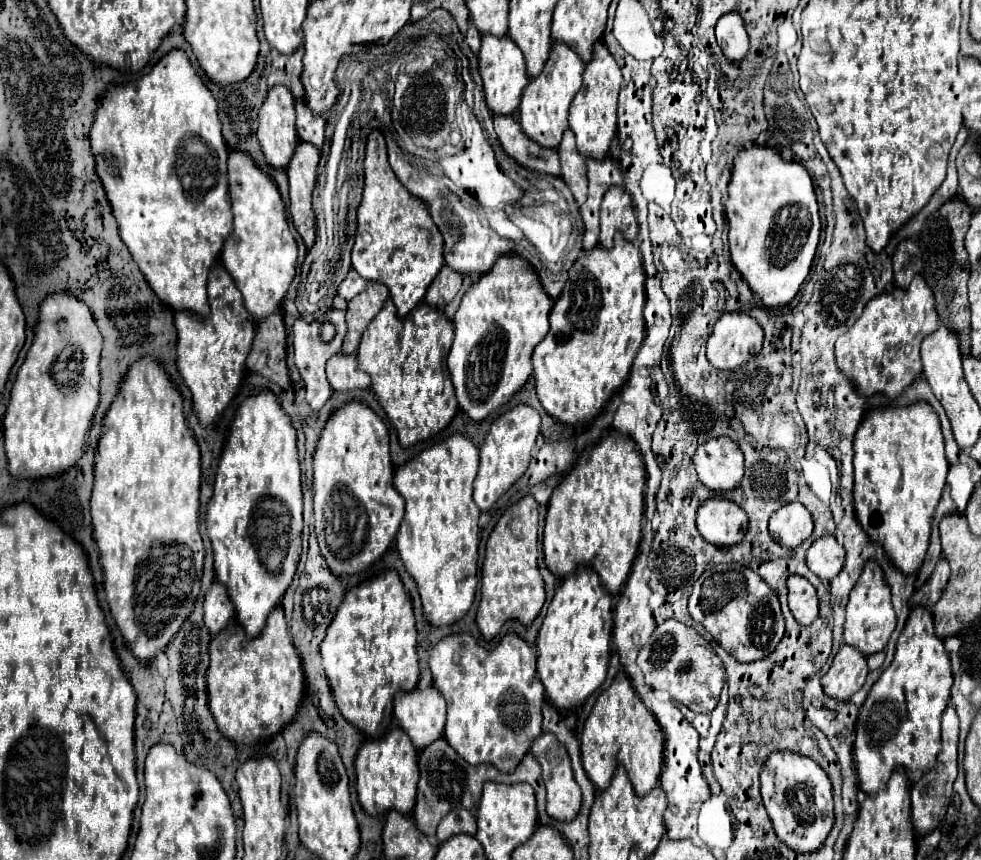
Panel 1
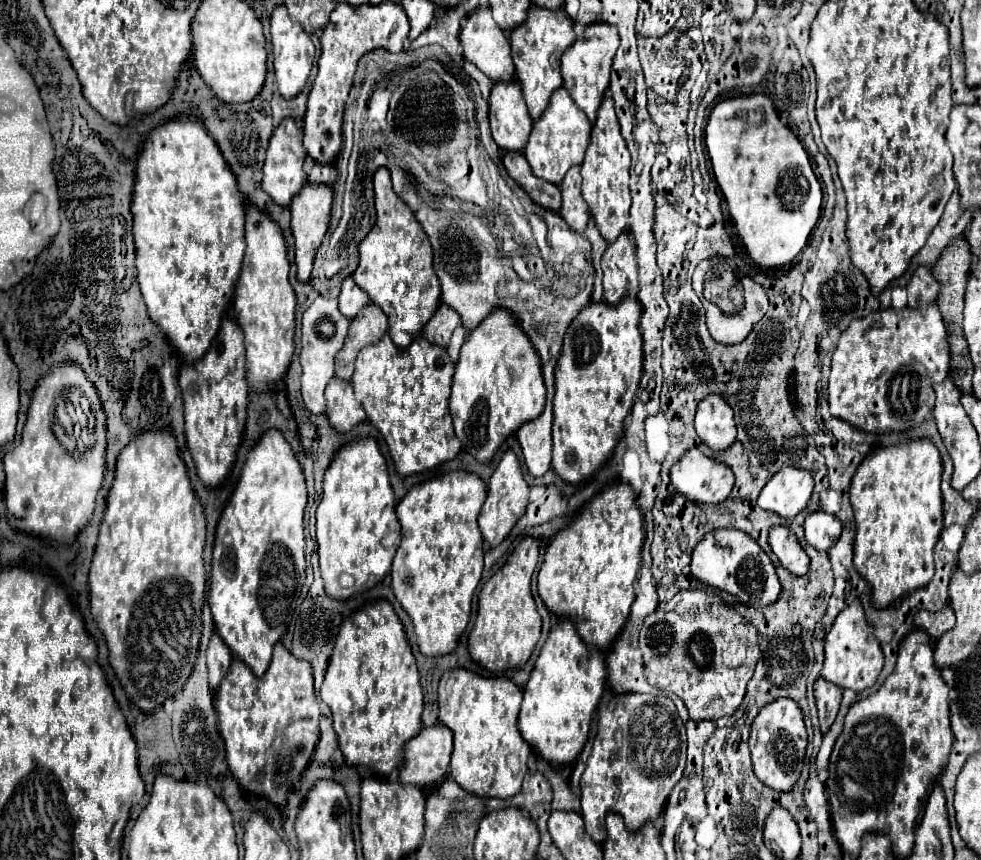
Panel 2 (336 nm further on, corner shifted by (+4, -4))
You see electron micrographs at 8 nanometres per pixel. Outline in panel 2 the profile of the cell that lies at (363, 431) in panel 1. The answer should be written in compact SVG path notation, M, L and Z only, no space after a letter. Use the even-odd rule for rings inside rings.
M354 439L334 453L324 475L324 495L316 509L316 521L320 571L324 589L332 599L354 597L386 577L400 545L400 523L386 461L376 439Z

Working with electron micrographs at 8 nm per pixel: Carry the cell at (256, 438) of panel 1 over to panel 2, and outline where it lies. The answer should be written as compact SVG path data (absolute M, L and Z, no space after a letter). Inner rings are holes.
M268 429L252 447L242 467L238 485L220 515L212 549L212 573L208 603L214 625L224 643L260 677L270 663L272 645L282 637L294 611L294 601L304 585L304 507L308 501L304 471L280 431Z

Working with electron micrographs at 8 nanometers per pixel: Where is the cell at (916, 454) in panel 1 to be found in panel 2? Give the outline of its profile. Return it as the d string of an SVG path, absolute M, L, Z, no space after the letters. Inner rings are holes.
M910 439L888 447L872 449L860 467L856 469L850 483L850 503L856 517L854 537L854 567L874 589L874 605L888 607L898 597L916 591L934 575L932 549L942 531L942 497L940 497L942 461L938 449L928 439Z

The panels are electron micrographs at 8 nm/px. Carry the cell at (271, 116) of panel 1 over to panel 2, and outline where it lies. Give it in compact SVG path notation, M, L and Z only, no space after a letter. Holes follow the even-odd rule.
M288 117L284 119L272 133L270 143L268 143L268 151L266 151L266 161L264 161L264 177L262 177L262 189L272 197L272 201L276 201L278 205L288 207L290 199L302 189L302 185L306 183L306 173L302 169L304 165L304 157L306 157L306 149L302 145L302 129L300 125Z

